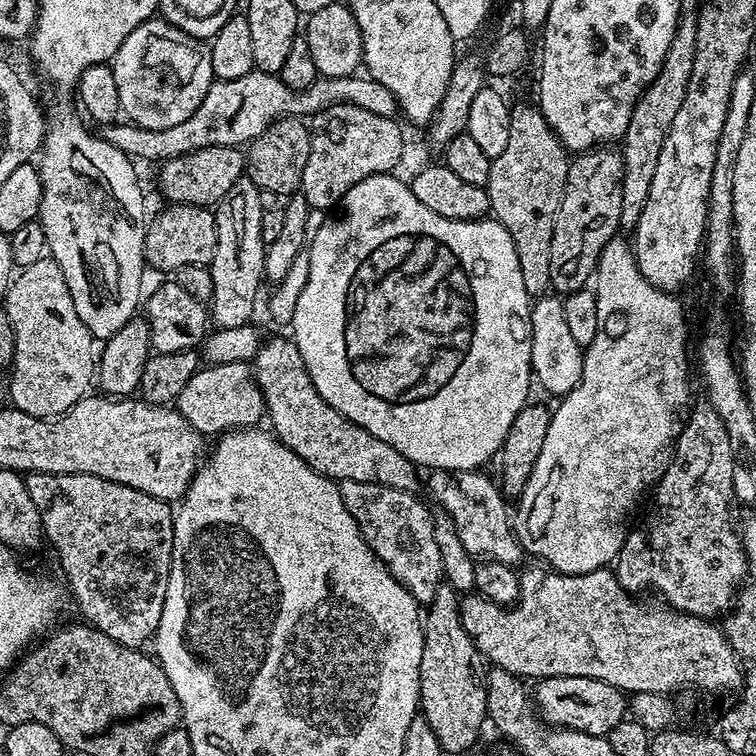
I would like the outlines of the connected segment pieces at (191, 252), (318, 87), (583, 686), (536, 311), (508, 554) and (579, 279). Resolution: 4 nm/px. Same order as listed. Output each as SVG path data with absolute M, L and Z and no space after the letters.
M173 204L160 212L156 221L147 225L144 233L144 258L149 265L172 274L182 266L211 265L218 242L216 214L211 207L199 208L196 204Z
M254 70L242 78L216 80L210 90L206 90L202 106L198 106L198 110L194 110L194 114L190 114L186 122L178 122L178 126L170 126L166 130L146 130L131 122L113 122L101 127L98 134L133 161L163 162L171 160L173 156L185 156L194 150L202 150L206 146L247 146L283 116L311 118L332 104L362 106L362 110L370 110L370 114L390 117L395 117L398 112L396 96L390 94L390 90L382 86L382 82L364 74L320 76L310 86L291 88L280 80L279 75Z
M551 676L539 681L535 688L534 703L541 717L553 726L577 728L586 734L607 736L610 729L626 718L625 693L601 680Z
M545 294L532 300L532 341L530 342L530 358L532 374L537 385L541 384L550 395L563 398L582 376L584 348L574 342L572 333L566 323L566 312L563 299L556 294Z
M432 470L427 473L428 492L440 503L439 511L452 519L454 530L462 540L462 546L473 558L497 560L511 566L519 565L522 549L516 538L513 521L510 519L510 508L507 508L506 497L492 480L480 470L471 472L442 472Z
M610 146L579 153L570 163L562 202L554 218L550 244L551 289L568 295L585 287L595 275L598 258L619 231L622 208L623 155Z

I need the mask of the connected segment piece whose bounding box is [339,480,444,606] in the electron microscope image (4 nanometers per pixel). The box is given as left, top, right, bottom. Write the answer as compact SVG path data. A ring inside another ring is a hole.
M341 480L339 486L342 502L346 510L350 510L354 522L358 522L360 533L366 538L370 550L378 554L378 558L388 567L392 577L406 588L417 604L421 606L431 604L438 586L444 580L444 571L442 570L442 554L438 554L438 542L434 542L434 526L432 525L434 516L433 513L428 513L428 508L419 500L419 495L394 490L390 486L382 486L374 482Z

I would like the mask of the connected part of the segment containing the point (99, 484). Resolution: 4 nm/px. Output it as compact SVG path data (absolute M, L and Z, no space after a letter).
M30 472L24 476L26 490L30 498L34 498L34 506L38 506L40 515L40 527L43 535L52 543L56 556L60 559L60 568L68 579L68 588L80 607L80 612L85 621L97 628L106 638L114 638L127 648L145 647L144 643L151 641L158 630L158 622L162 622L162 610L166 602L166 582L170 578L170 562L172 561L172 543L174 542L174 508L167 500L159 500L150 494L142 494L142 490L134 490L134 486L122 486L118 482L110 482L106 478L98 478L94 474L46 474L45 472Z

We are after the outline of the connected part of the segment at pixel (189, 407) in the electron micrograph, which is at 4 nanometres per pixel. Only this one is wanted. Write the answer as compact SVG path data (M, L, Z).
M245 362L208 364L196 369L186 382L186 390L174 401L177 412L198 430L205 438L233 431L237 428L251 428L265 419L264 399L253 369Z

